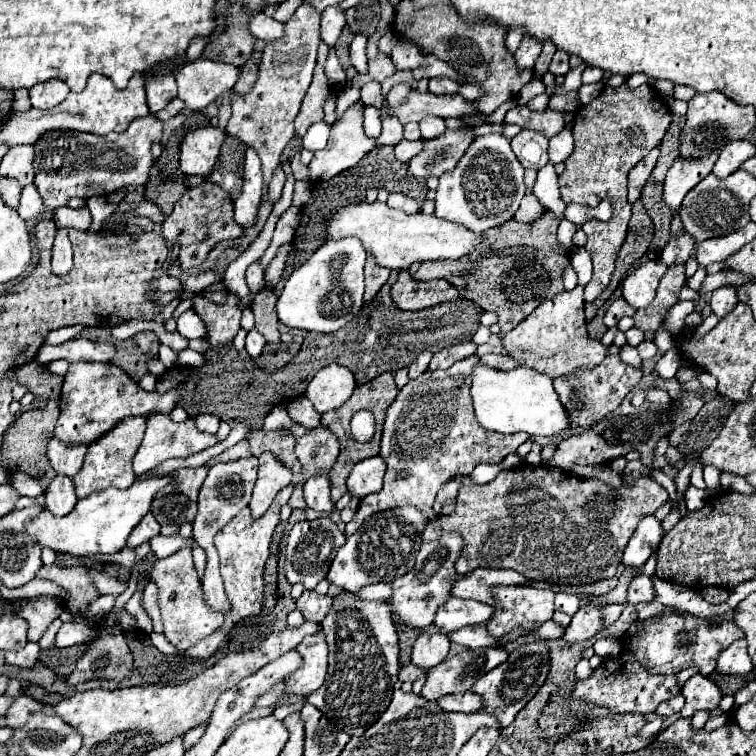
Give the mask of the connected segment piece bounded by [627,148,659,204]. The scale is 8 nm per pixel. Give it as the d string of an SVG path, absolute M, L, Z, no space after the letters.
M659 148L651 150L639 164L635 164L635 166L631 168L631 172L629 172L629 184L627 184L627 192L629 192L627 198L629 198L631 204L641 196L641 188L643 188L643 184L647 182L651 170L655 168L657 158L659 158Z

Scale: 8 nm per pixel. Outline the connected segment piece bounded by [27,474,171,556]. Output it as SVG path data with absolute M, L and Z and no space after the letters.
M155 474L149 478L137 478L129 488L107 488L95 492L87 498L81 498L73 512L63 518L53 516L49 510L43 510L37 518L27 522L27 532L41 544L49 546L55 552L67 552L75 556L87 554L113 554L119 552L131 534L131 530L139 524L139 520L151 510L151 502L155 494L171 480L171 474Z

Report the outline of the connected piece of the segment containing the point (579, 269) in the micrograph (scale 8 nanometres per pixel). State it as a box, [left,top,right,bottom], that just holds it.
[571,248,591,286]

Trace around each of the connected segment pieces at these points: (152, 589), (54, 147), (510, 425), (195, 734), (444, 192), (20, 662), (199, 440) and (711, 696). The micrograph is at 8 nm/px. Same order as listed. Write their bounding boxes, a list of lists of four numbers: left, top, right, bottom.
[[141,580,163,632],[35,116,163,210],[471,360,569,436],[183,726,205,752],[435,134,525,232],[5,642,39,666],[133,414,219,476],[681,674,723,718]]

